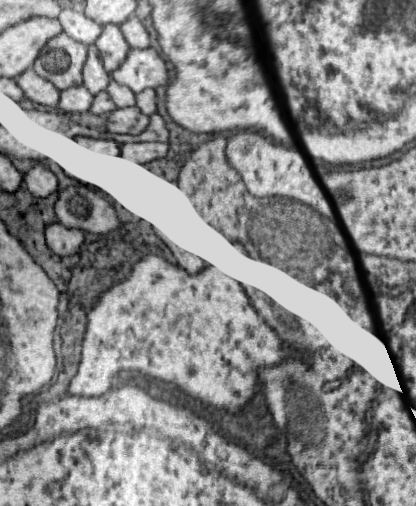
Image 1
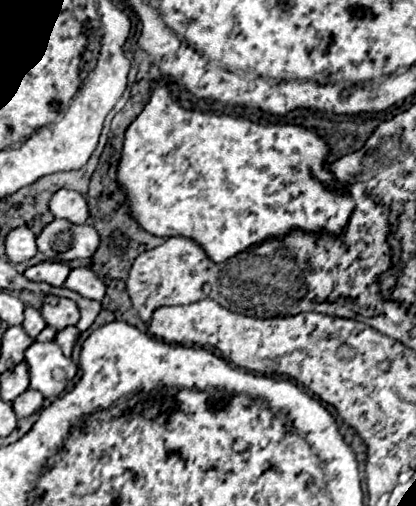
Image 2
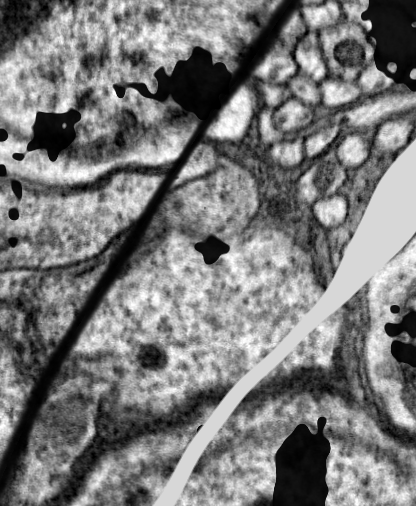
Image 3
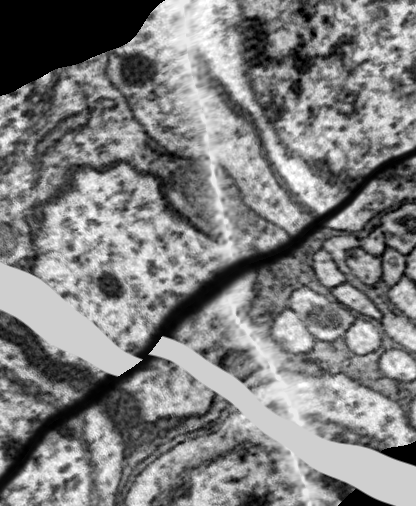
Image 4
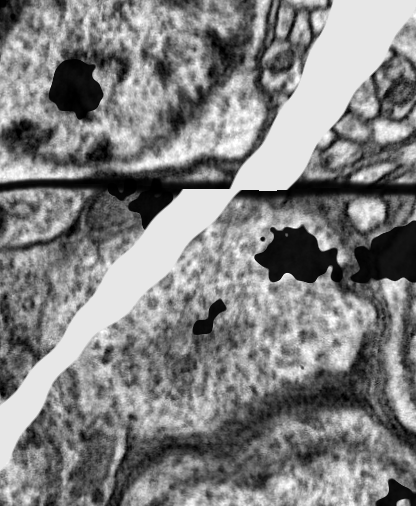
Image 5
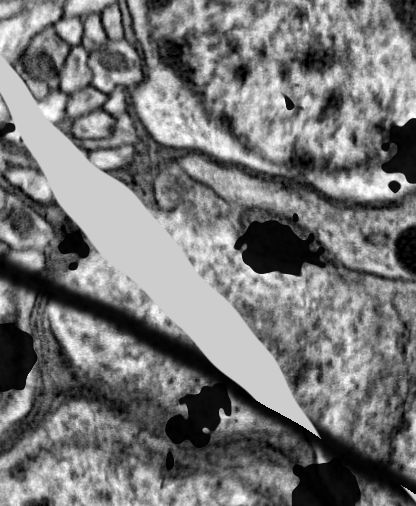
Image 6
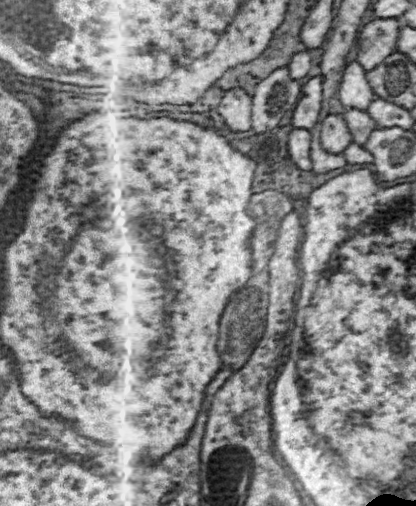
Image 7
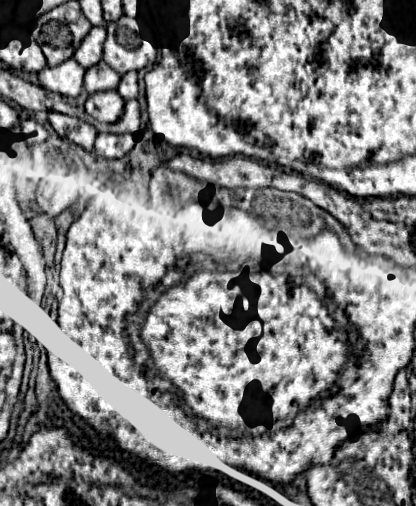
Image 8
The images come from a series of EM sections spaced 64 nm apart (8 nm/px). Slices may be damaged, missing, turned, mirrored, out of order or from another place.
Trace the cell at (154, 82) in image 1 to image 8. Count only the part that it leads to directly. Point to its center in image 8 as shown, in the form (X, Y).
(127, 43)

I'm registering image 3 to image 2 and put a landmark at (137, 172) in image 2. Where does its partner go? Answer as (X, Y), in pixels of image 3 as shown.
(296, 282)

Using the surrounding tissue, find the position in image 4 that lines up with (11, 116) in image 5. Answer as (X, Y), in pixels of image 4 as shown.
(263, 11)

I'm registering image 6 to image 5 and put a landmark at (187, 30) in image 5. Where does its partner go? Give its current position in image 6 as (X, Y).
(216, 31)

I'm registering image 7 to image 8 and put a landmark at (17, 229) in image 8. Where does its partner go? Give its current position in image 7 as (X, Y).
(204, 71)

